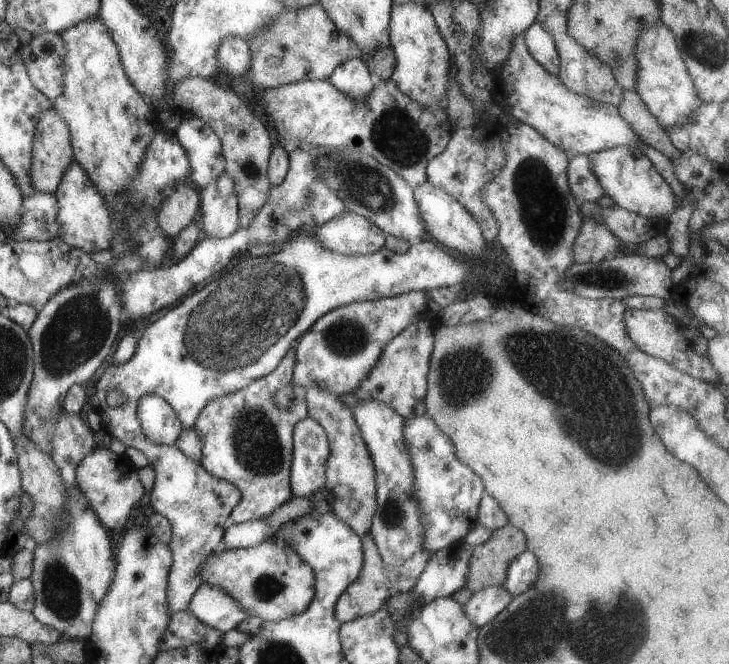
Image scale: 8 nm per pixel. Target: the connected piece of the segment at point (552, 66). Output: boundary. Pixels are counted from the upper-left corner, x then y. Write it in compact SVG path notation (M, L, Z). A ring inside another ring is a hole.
M534 21L523 33L530 54L551 74L558 76L561 58L553 35L538 21Z

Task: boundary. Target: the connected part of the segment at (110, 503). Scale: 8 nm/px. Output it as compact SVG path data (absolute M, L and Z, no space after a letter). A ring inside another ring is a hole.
M96 447L78 464L76 480L79 489L87 496L94 512L108 532L122 532L134 504L144 496L145 488L138 471L124 455L110 449Z

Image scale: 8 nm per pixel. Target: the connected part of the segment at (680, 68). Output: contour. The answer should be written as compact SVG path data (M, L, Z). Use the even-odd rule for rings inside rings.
M658 22L642 31L635 42L635 59L635 91L648 105L650 112L664 130L682 125L703 101L698 96L672 30Z

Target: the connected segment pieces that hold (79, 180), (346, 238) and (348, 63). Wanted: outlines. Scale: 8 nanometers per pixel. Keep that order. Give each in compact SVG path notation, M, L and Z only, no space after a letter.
M74 161L62 175L61 183L55 192L58 199L59 236L71 247L82 249L88 254L110 250L113 243L113 217L105 198L100 194L98 187L90 180L82 165Z
M347 211L313 228L313 233L326 248L343 255L373 253L385 246L387 237L371 220Z
M360 57L346 58L340 62L328 80L334 88L357 101L366 100L375 85L374 77Z

